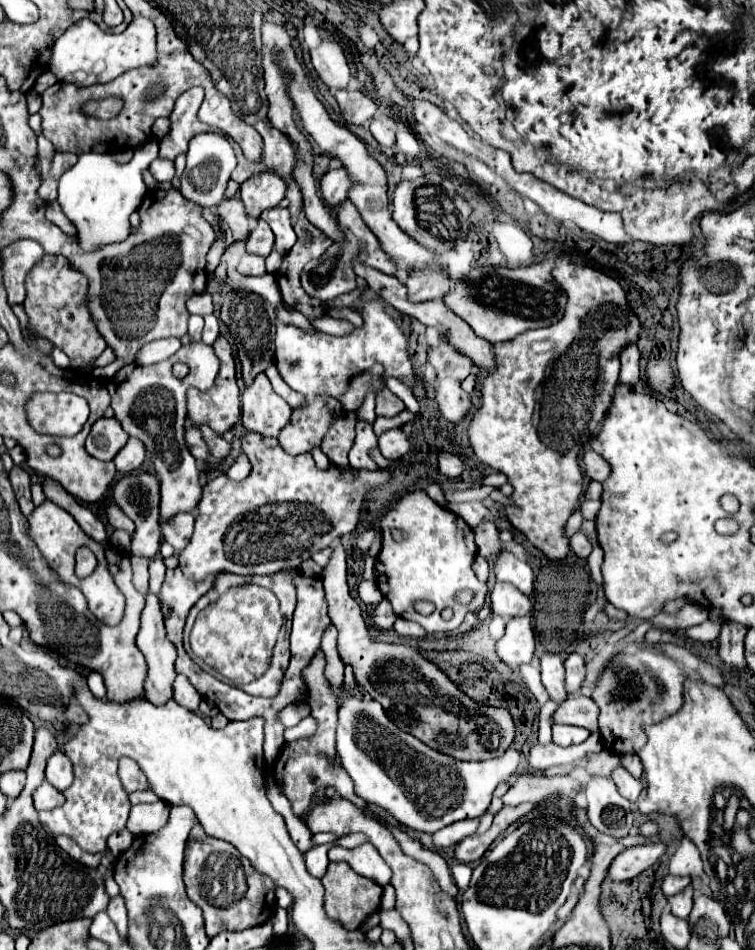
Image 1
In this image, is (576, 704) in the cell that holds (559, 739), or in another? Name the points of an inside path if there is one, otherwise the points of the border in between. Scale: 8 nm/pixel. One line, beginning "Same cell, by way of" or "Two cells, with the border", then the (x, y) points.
Two cells, with the border (553, 724), (574, 725), (577, 727), (585, 728), (586, 730), (589, 730), (590, 733)

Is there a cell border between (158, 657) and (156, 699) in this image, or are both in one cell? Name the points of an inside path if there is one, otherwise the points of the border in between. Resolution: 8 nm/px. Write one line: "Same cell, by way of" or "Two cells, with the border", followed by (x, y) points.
Same cell, by way of (160, 678)

